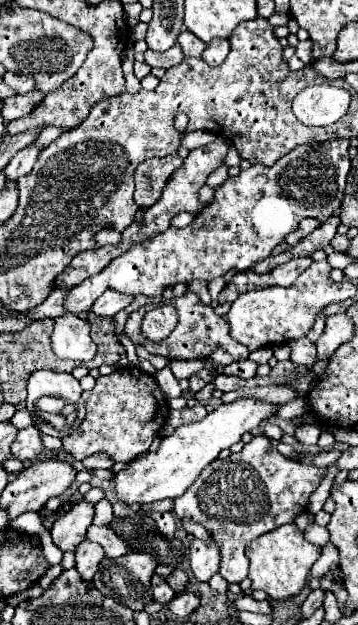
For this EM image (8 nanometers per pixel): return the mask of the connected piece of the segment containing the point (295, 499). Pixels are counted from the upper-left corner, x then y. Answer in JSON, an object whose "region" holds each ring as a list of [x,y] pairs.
{"region":[[[258,434],[248,444],[244,444],[244,448],[240,452],[232,454],[230,458],[224,458],[224,460],[218,458],[218,460],[214,460],[214,464],[208,464],[200,472],[196,482],[180,498],[176,498],[174,514],[180,520],[190,518],[196,524],[202,524],[210,532],[214,542],[220,546],[220,576],[228,582],[238,582],[238,576],[244,578],[248,574],[248,560],[244,554],[246,544],[278,526],[292,524],[296,520],[296,516],[300,516],[308,508],[306,506],[308,498],[320,486],[322,478],[324,478],[322,468],[318,468],[314,464],[284,458],[274,448],[270,438]]]}

